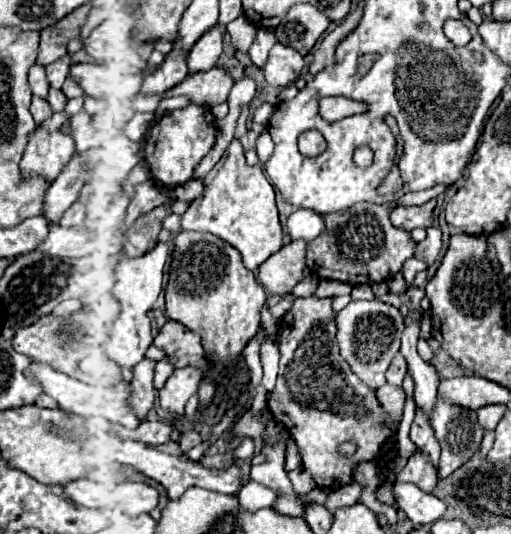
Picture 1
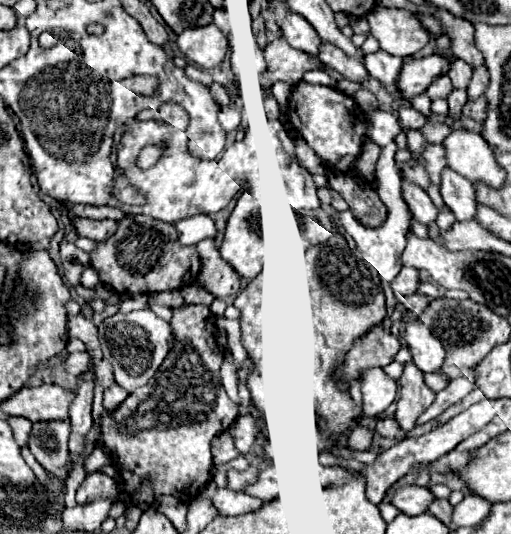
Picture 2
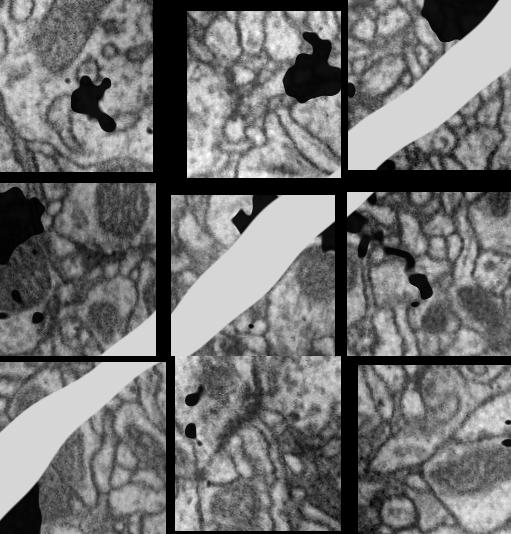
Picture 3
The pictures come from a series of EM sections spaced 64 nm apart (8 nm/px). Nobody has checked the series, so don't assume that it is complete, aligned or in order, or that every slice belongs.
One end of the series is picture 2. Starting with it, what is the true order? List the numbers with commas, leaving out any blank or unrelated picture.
2, 1, 3

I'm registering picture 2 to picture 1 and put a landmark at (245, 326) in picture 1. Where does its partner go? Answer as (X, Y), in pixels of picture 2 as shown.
(254, 335)

